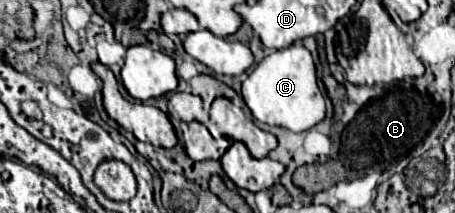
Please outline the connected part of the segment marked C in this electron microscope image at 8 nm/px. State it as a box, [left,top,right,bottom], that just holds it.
[241,43,325,133]

